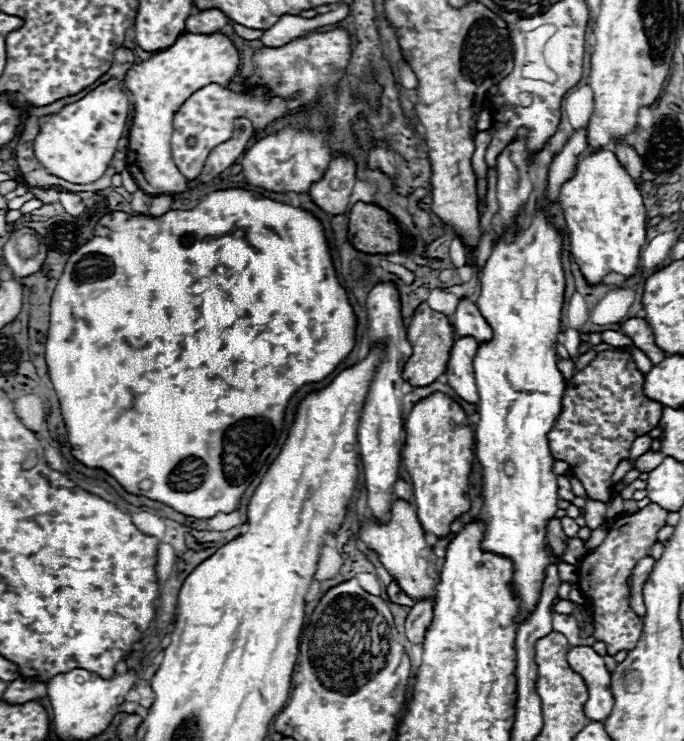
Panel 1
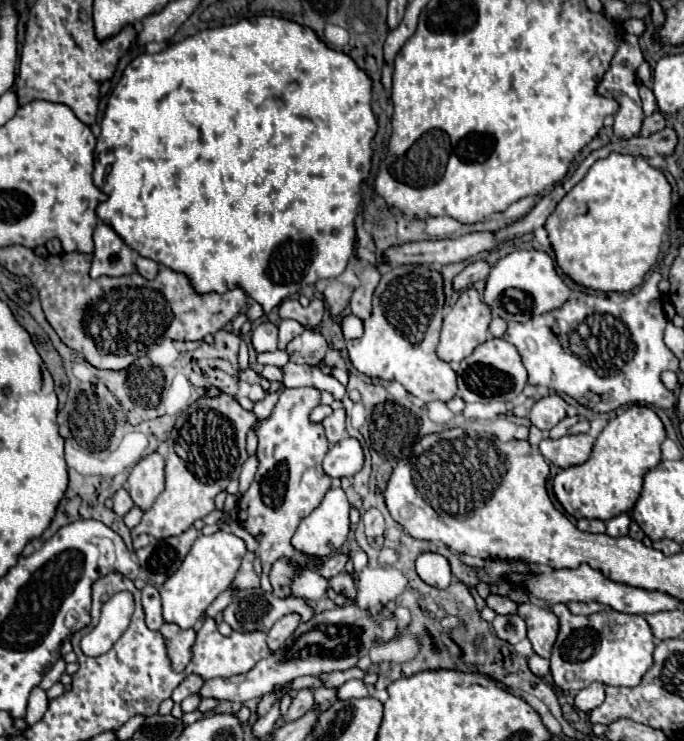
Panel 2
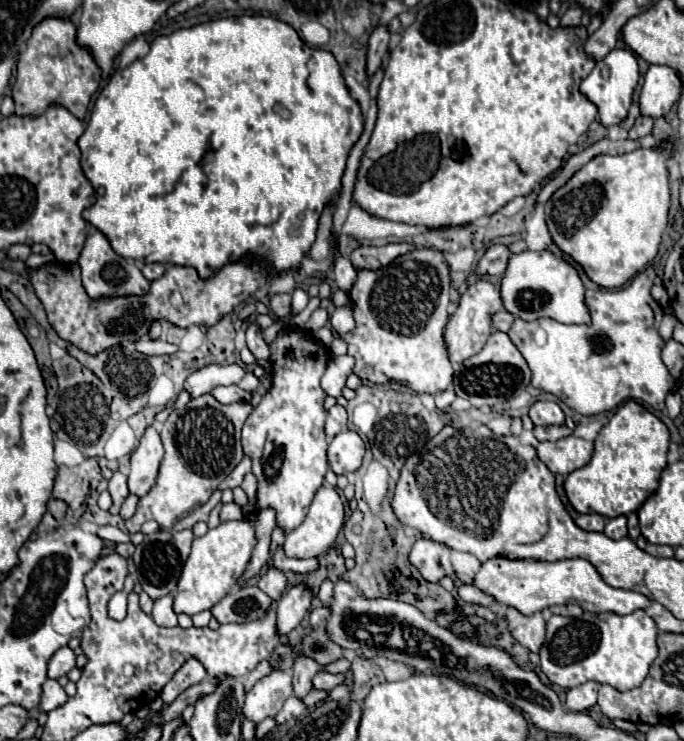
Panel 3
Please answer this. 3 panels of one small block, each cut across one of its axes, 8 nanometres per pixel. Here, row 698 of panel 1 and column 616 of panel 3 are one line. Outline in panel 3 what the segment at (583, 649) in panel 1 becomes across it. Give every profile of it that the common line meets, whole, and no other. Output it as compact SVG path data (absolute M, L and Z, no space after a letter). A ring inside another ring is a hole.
M496 556L486 560L474 576L474 586L484 594L492 596L498 604L516 608L518 612L530 616L554 604L576 604L586 612L614 612L630 614L638 608L646 608L650 602L644 594L612 588L604 582L598 570L584 558L564 558L556 562L546 560L508 560L508 556Z

